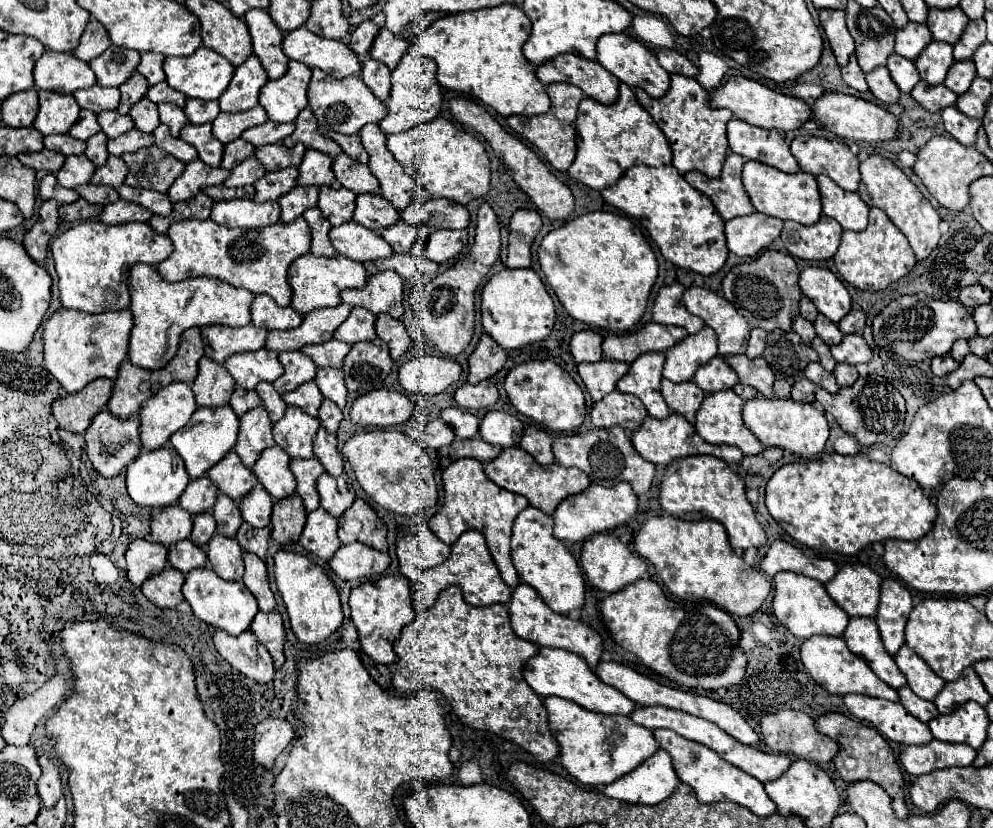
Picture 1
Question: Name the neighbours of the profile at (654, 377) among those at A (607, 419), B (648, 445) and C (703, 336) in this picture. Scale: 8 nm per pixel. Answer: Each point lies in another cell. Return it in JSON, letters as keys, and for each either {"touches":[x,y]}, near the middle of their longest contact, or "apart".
{"A":{"touches":[636,397]},"B":{"touches":[657,417]},"C":{"touches":[663,365]}}

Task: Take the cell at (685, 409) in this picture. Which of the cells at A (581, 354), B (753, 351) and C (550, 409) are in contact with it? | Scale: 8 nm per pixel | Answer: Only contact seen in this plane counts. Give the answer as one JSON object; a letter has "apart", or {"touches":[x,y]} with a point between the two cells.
{"A":"apart","B":"apart","C":"apart"}

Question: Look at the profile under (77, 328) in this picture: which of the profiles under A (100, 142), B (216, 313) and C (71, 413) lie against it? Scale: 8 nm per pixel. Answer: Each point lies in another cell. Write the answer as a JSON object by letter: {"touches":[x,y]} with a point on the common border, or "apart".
{"A":"apart","B":{"touches":[130,332]},"C":{"touches":[91,381]}}

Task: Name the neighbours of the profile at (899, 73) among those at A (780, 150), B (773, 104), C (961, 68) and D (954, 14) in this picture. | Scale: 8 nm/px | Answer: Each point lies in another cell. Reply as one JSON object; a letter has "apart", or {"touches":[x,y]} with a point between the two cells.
{"A":"apart","B":"apart","C":"apart","D":"apart"}

